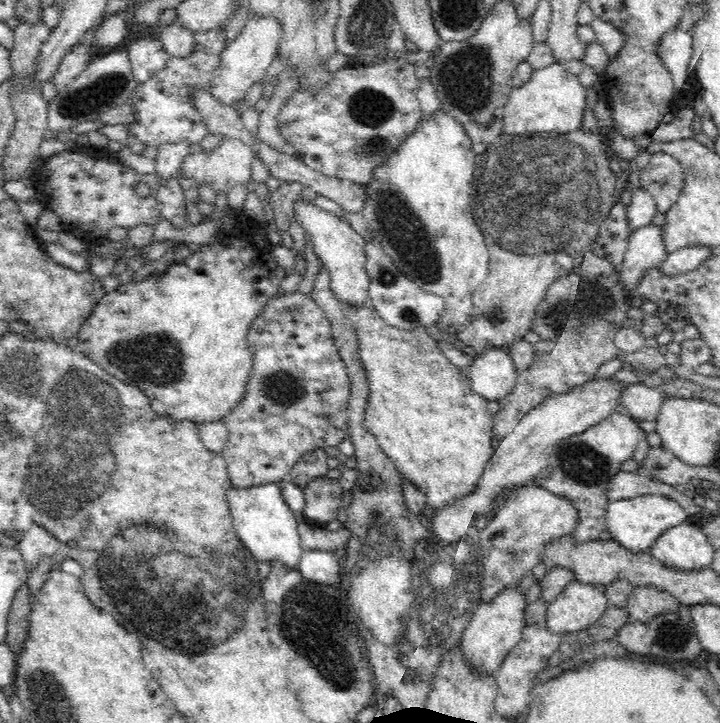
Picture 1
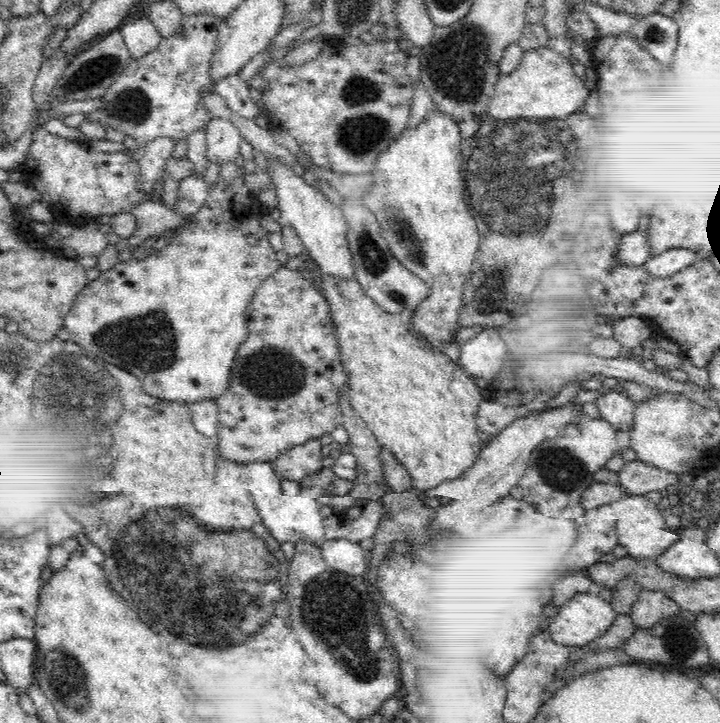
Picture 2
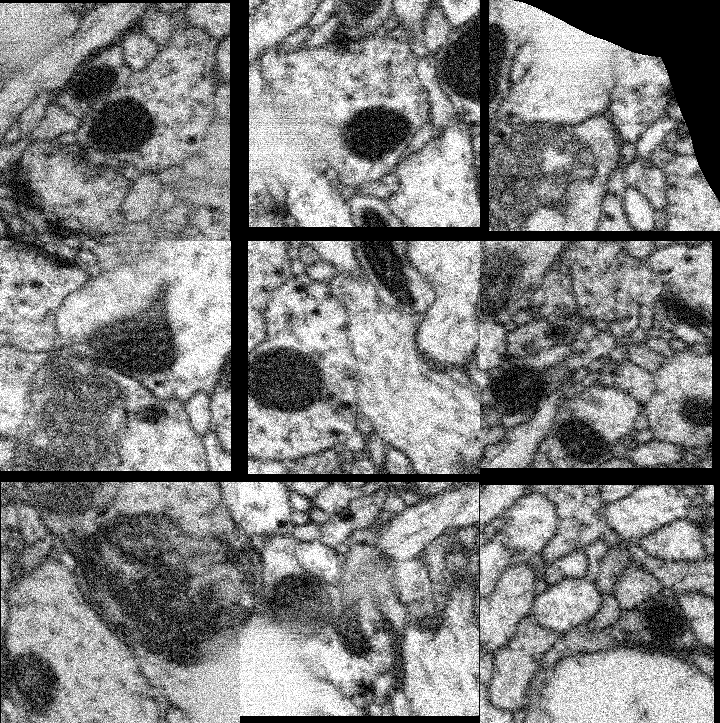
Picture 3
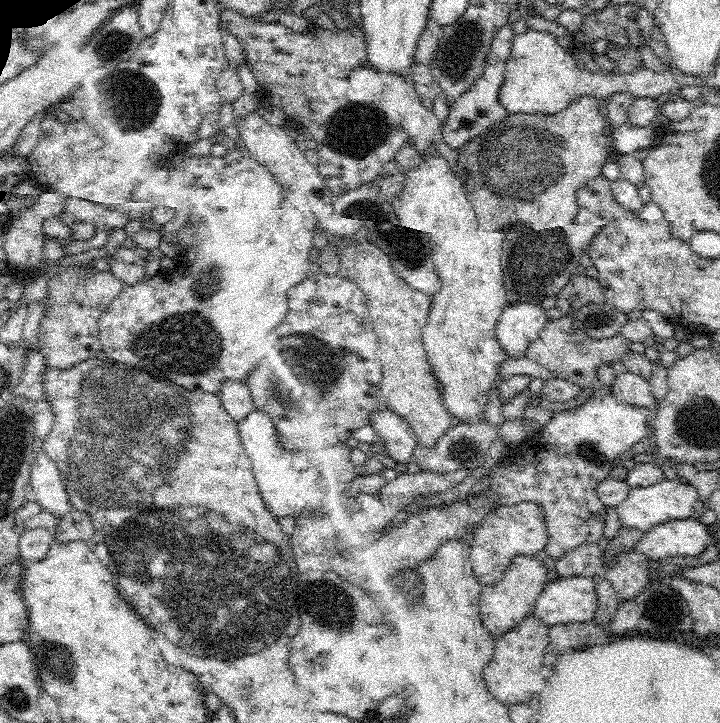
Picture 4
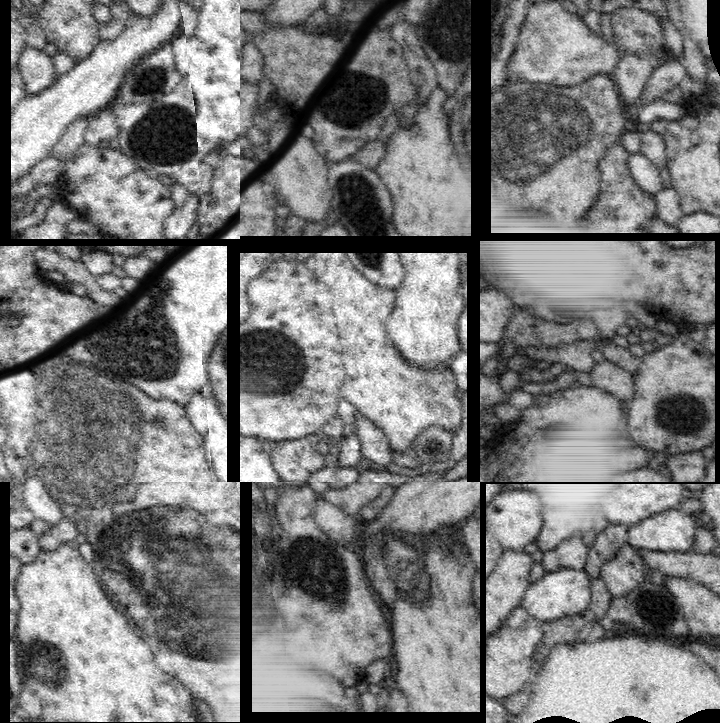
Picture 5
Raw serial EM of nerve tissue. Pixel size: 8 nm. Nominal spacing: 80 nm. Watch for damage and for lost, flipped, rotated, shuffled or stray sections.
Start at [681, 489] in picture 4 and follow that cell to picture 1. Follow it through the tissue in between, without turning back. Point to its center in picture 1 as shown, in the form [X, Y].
[635, 523]

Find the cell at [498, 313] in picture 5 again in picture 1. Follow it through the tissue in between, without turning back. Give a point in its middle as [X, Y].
[492, 375]

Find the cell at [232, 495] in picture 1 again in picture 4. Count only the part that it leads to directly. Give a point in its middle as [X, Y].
[287, 479]

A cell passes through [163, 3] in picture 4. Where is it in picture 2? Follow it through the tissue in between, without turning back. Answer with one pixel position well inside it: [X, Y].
[140, 36]

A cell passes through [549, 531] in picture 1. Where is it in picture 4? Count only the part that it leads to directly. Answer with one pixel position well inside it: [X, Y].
[505, 533]

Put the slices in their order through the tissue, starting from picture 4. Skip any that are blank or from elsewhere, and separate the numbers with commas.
4, 5, 3, 2, 1

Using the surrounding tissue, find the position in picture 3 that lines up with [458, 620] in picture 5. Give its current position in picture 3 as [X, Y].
[463, 630]

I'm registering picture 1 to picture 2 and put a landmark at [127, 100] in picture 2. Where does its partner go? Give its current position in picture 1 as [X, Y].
[137, 114]

